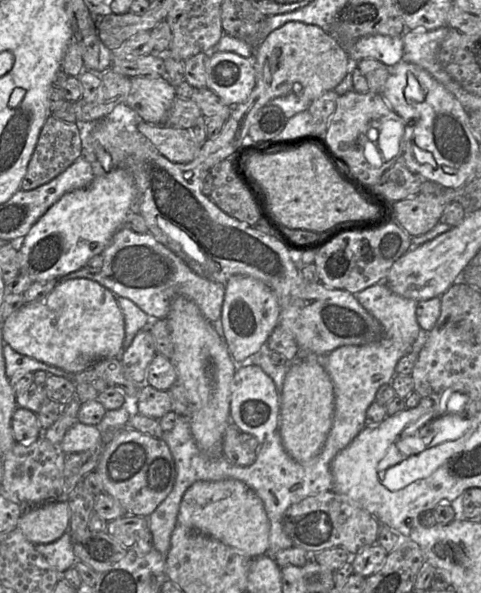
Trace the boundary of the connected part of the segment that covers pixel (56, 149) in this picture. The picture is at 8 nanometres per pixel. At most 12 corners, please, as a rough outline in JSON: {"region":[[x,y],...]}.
{"region":[[49,115],[20,190],[57,177],[82,155],[80,130]]}

